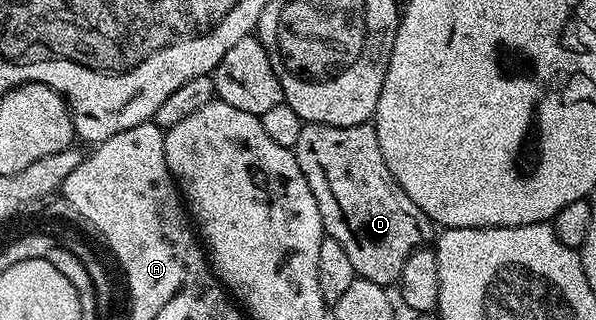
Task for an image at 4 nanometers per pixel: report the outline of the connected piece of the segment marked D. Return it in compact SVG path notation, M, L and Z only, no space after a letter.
M370 122L352 127L309 123L301 129L301 137L297 137L297 145L293 150L301 173L305 173L305 181L309 181L313 197L317 197L317 209L321 213L324 232L336 239L345 253L349 253L349 261L353 261L356 276L385 288L398 284L401 269L411 252L432 242L433 224L420 207L413 205L413 201L389 173L374 126Z

